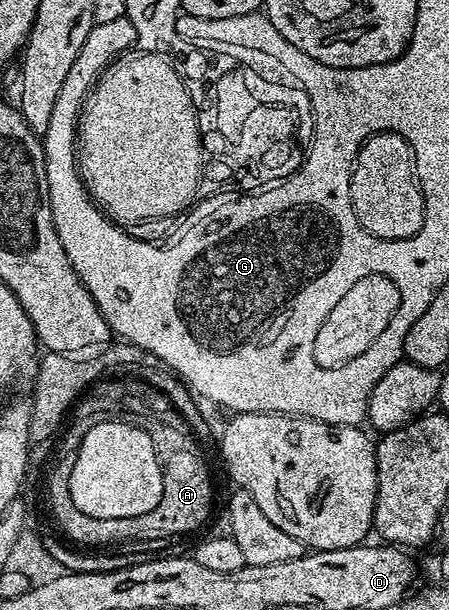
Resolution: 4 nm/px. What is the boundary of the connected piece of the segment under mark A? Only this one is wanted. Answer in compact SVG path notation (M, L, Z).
M173 422L151 426L149 437L163 472L163 494L159 498L159 506L155 506L155 510L147 510L147 514L139 514L135 518L117 518L117 524L109 524L109 518L85 520L87 514L78 510L71 500L47 500L58 526L65 531L63 536L66 541L85 550L101 550L105 548L101 540L108 540L111 546L124 546L130 541L149 539L172 541L175 536L185 536L196 528L204 529L208 525L215 512L213 480L209 477L209 468L201 453L202 445L184 427L176 428Z

